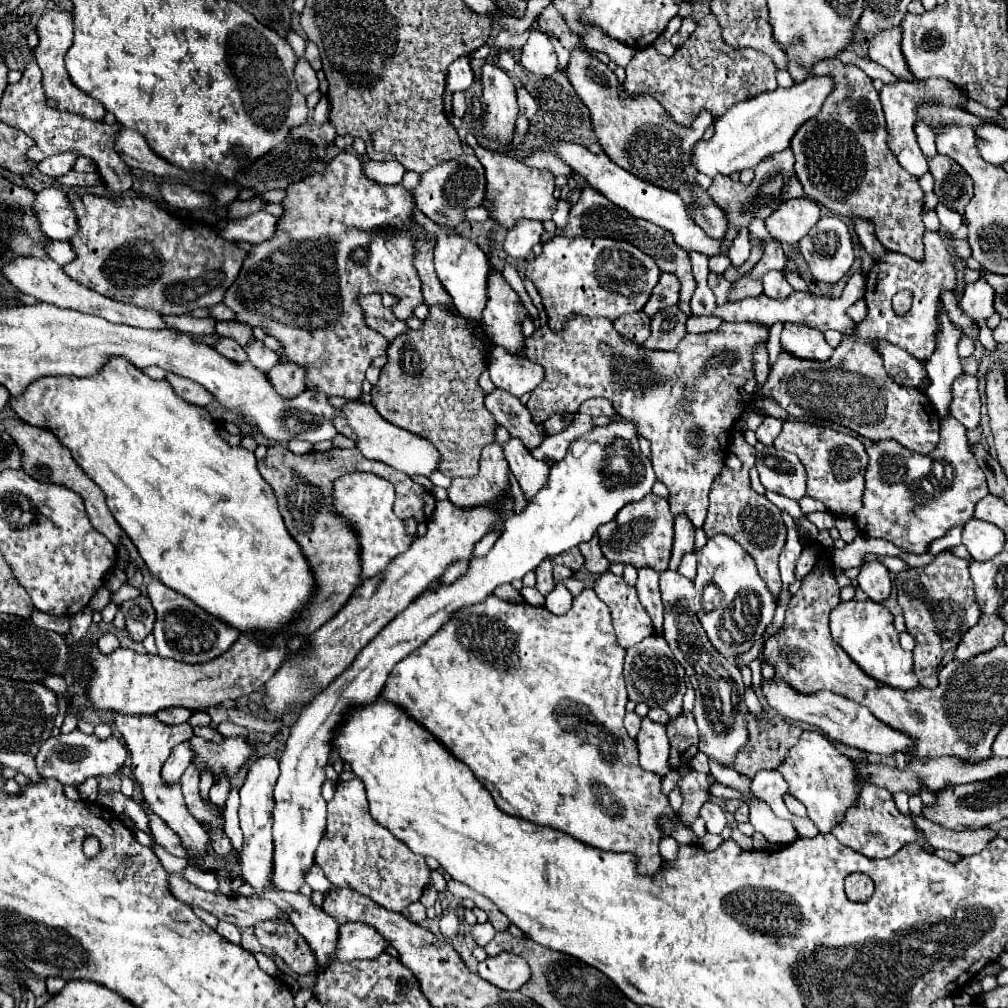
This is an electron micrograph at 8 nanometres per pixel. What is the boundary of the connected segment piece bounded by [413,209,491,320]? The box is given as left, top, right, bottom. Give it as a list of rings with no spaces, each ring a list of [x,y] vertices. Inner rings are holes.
[[[418,209],[413,210],[413,218],[426,232],[437,236],[435,270],[437,270],[437,276],[439,276],[443,288],[453,298],[453,304],[457,306],[457,310],[465,318],[479,320],[481,312],[487,304],[487,280],[489,280],[489,272],[491,272],[487,254],[479,248],[477,242],[473,242],[469,238],[463,238],[463,236],[457,236],[457,234],[447,233]]]

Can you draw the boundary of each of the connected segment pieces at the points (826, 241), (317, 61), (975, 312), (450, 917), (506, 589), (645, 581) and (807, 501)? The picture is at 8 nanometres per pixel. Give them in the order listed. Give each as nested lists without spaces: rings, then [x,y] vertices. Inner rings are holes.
[[[823,216],[811,228],[811,234],[807,234],[807,238],[803,238],[799,242],[799,250],[801,250],[803,258],[805,258],[805,262],[809,264],[813,276],[817,280],[821,280],[821,282],[839,282],[851,270],[851,266],[855,262],[853,238],[849,234],[847,224],[839,216]]]
[[[307,42],[305,58],[313,66],[313,70],[321,70],[321,56],[319,56],[319,50],[317,50],[317,46],[313,42]]]
[[[983,278],[975,280],[975,284],[967,284],[963,292],[963,310],[973,318],[989,318],[995,308],[993,308],[993,294],[989,282],[983,282]]]
[[[445,912],[443,916],[441,916],[441,932],[445,934],[445,936],[455,936],[457,934],[457,930],[459,930],[459,918],[457,918],[457,914],[453,914],[453,912]]]
[[[507,584],[507,586],[499,586],[495,592],[493,592],[497,598],[501,598],[501,600],[507,600],[507,602],[511,602],[511,604],[523,604],[525,600],[523,600],[523,596],[511,586],[511,584]]]
[[[643,566],[643,570],[639,570],[635,588],[637,588],[641,604],[647,608],[653,620],[655,632],[659,634],[663,628],[663,602],[659,594],[659,574],[655,574],[655,570],[651,570],[649,566]]]
[[[805,496],[803,500],[799,500],[799,506],[801,506],[801,512],[803,512],[805,516],[811,514],[811,512],[817,512],[817,510],[827,510],[827,508],[823,506],[823,502],[813,500],[813,498],[809,498],[809,496]]]

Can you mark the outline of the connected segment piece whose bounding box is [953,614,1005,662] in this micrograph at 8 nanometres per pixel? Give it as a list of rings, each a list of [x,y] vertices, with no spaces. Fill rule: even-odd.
[[[999,614],[981,616],[981,620],[961,638],[959,646],[955,648],[957,662],[967,662],[969,658],[975,658],[975,654],[983,654],[987,650],[993,650],[993,646],[1003,644],[1003,632],[1005,622]]]

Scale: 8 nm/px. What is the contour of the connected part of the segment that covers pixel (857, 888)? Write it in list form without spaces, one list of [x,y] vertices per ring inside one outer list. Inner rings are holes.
[[[861,872],[849,874],[845,878],[845,892],[855,902],[867,902],[869,896],[873,894],[871,892],[871,878],[867,874],[861,874]]]

